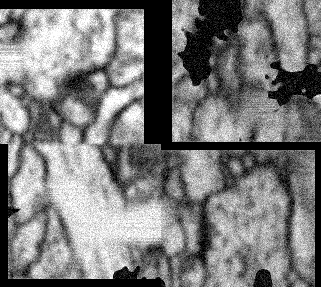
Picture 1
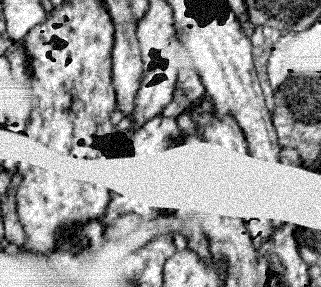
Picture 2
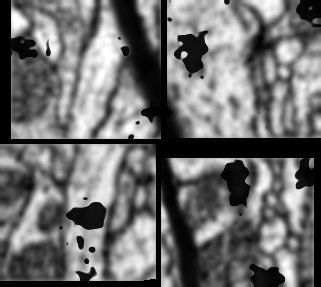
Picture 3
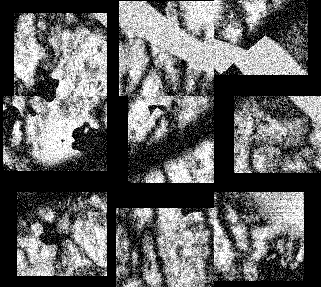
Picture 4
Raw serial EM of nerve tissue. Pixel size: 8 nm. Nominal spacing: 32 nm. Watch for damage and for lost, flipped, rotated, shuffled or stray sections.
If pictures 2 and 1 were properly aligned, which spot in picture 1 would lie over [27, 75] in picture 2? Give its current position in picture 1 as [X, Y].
[202, 244]

